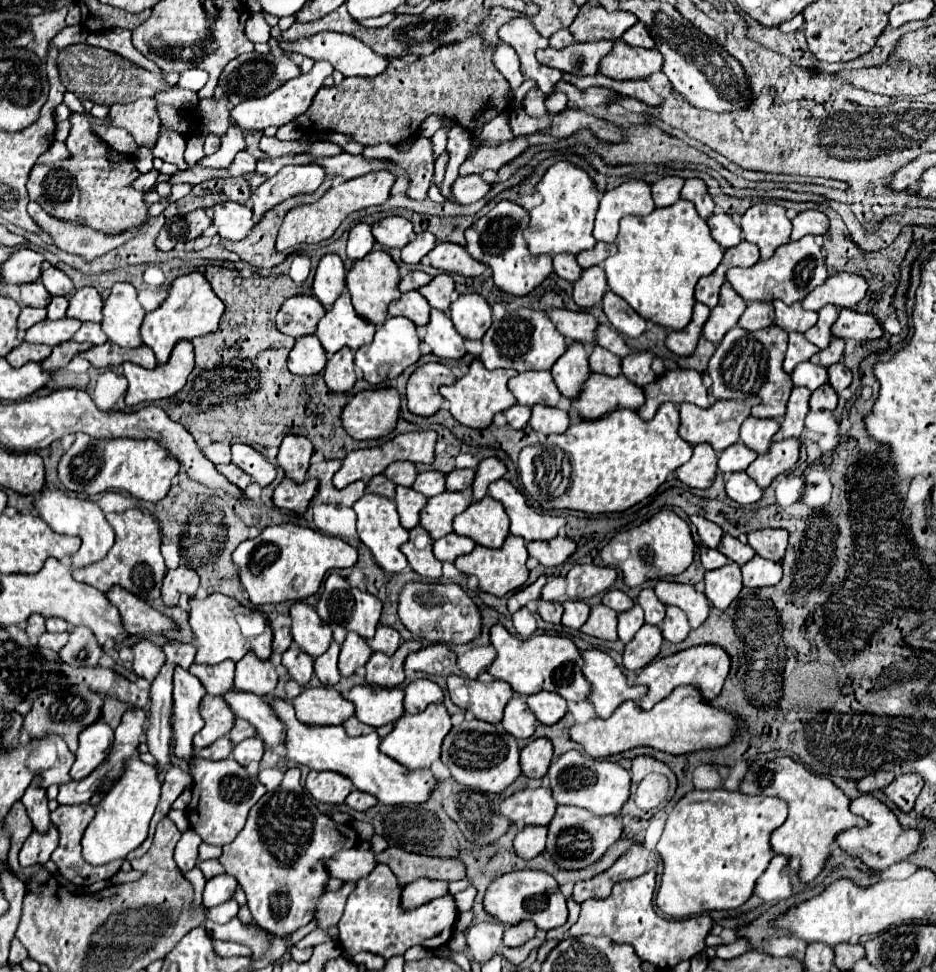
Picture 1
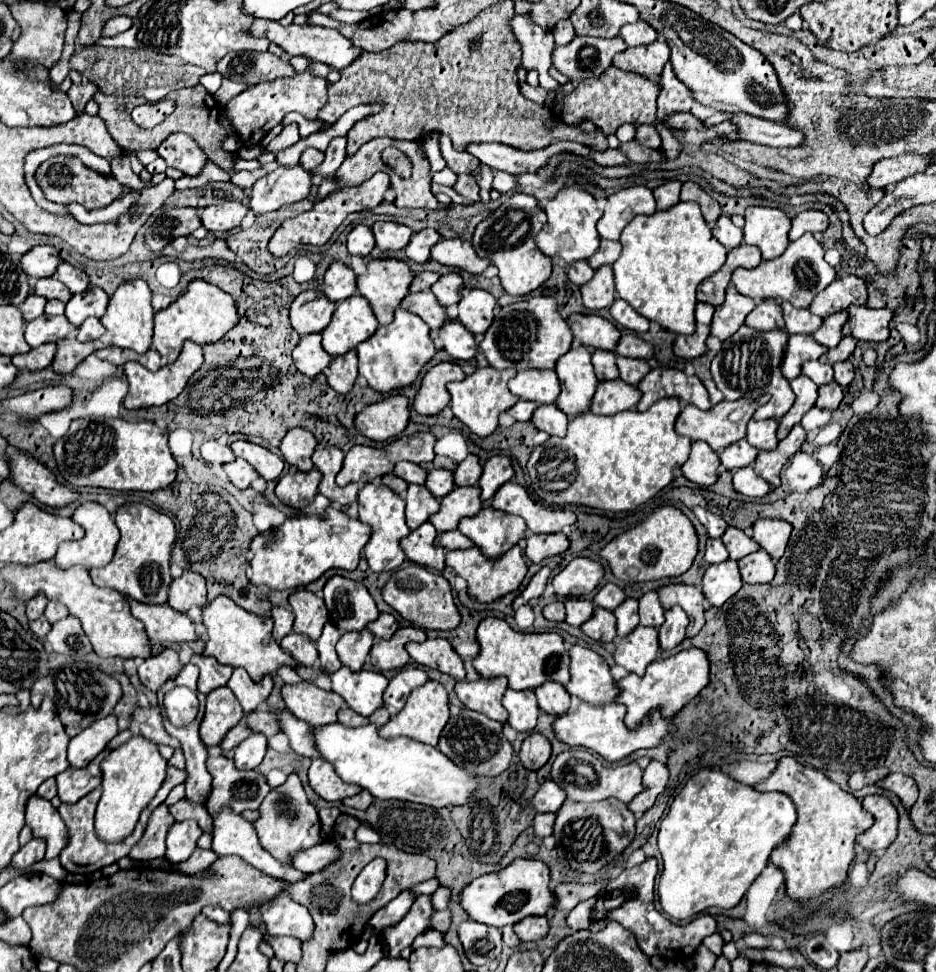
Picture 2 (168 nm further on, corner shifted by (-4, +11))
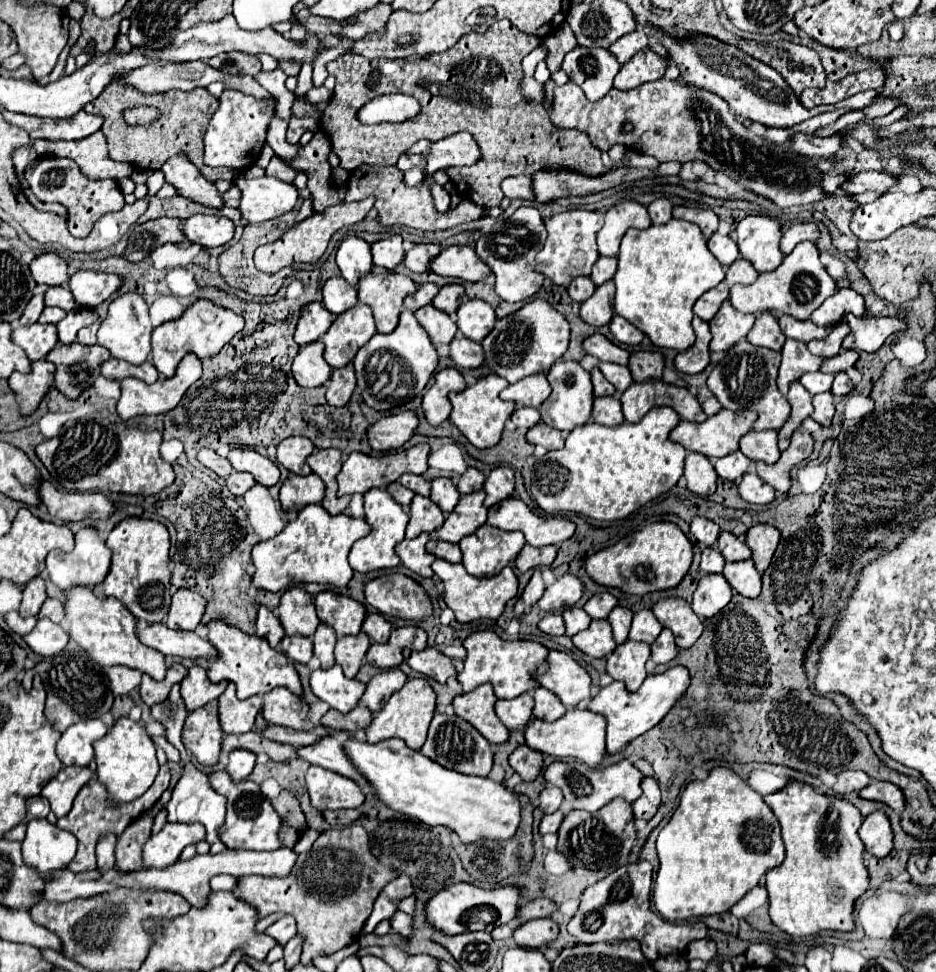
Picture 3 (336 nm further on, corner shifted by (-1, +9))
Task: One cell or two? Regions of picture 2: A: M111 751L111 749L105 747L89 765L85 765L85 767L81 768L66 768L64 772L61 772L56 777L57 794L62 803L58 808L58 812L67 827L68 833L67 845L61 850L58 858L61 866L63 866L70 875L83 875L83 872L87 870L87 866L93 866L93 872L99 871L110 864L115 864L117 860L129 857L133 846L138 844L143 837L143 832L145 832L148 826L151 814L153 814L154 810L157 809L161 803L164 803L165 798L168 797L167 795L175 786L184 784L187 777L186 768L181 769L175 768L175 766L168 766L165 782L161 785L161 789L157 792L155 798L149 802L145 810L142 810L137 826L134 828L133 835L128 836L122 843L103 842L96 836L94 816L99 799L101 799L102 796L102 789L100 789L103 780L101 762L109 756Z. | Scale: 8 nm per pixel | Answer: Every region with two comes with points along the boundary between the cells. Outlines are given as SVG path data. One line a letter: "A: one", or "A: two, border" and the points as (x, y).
A: two, border (99, 788), (96, 787), (72, 803), (62, 803)

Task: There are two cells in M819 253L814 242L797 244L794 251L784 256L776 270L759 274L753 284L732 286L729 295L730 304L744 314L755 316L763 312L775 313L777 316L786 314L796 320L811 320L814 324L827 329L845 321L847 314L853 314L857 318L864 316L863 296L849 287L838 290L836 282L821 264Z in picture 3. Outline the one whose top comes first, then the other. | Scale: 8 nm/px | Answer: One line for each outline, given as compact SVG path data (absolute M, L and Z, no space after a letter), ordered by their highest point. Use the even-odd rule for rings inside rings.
M814 242L797 244L794 251L784 256L776 270L759 274L753 284L732 286L729 295L730 304L744 314L757 316L763 312L770 312L777 316L790 315L801 321L811 320L814 310L837 291L836 282L821 264L819 253Z
M852 288L837 289L811 315L811 321L820 327L830 329L831 326L845 321L845 315L853 314L857 318L865 315L863 296Z

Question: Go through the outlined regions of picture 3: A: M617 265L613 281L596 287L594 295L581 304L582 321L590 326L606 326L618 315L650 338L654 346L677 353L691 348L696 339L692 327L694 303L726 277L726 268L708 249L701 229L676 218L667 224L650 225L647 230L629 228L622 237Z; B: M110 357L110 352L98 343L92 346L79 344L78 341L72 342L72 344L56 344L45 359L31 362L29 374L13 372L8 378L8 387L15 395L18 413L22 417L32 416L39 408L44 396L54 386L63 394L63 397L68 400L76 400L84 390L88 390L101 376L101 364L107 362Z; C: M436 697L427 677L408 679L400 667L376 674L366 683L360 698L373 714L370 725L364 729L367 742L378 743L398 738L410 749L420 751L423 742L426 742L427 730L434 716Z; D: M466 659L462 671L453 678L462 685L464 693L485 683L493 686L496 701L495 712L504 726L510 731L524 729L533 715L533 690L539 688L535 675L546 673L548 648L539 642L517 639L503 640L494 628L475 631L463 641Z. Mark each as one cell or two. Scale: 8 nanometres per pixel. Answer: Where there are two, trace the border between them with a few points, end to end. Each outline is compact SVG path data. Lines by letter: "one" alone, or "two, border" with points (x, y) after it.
A: two, border (613, 281), (615, 288), (613, 309), (615, 314)
B: two, border (44, 359), (55, 367), (55, 385)
C: two, border (408, 680), (389, 697), (373, 715)
D: two, border (532, 691), (525, 691), (509, 699), (499, 699)

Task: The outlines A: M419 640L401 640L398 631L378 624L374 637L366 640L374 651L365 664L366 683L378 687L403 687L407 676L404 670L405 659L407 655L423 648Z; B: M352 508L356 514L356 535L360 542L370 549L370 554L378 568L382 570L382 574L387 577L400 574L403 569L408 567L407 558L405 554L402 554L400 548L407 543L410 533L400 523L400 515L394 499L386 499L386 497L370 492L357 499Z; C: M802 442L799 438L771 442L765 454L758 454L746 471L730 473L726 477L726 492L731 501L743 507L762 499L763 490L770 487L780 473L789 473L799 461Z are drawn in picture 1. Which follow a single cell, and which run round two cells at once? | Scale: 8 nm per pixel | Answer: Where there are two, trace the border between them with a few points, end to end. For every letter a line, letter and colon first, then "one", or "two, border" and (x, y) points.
A: two, border (402, 640), (392, 654), (389, 655), (379, 651), (374, 652)
B: one
C: two, border (744, 471), (753, 481), (763, 489)

